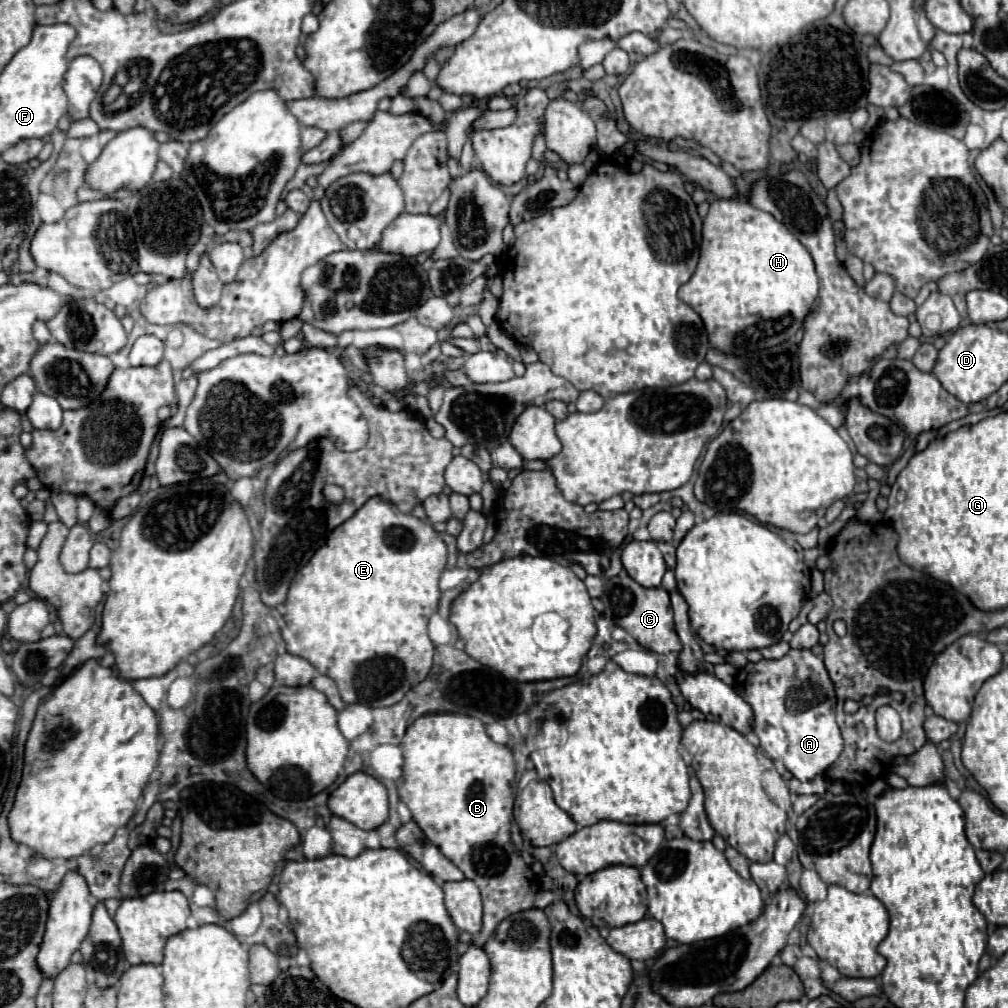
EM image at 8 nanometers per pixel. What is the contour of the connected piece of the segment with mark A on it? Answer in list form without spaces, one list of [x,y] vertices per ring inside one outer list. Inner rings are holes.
[[[791,649],[781,659],[761,659],[759,663],[747,663],[737,671],[733,689],[751,705],[753,709],[753,733],[759,737],[761,749],[775,761],[781,761],[793,777],[799,781],[809,781],[821,775],[843,751],[843,737],[835,721],[835,689],[825,669],[823,657],[807,649]]]

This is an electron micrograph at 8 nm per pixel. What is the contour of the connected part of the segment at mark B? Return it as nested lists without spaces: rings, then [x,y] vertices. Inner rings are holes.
[[[431,713],[419,717],[407,727],[401,741],[401,751],[405,757],[403,775],[397,781],[397,791],[401,801],[413,813],[413,821],[421,827],[425,837],[435,843],[441,853],[455,865],[463,863],[463,857],[499,835],[499,831],[511,827],[513,819],[513,779],[515,779],[515,759],[509,747],[497,745],[485,733],[485,725],[467,715],[459,713]]]

